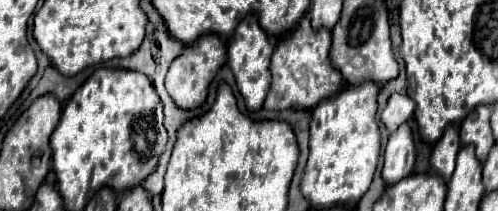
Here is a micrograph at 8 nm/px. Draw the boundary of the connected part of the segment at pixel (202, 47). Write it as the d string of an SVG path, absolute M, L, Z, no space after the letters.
M203 34L197 42L185 46L185 52L181 52L177 60L173 60L173 64L169 66L167 78L165 78L165 88L179 108L195 108L205 102L207 86L211 84L215 72L223 66L225 54L227 54L227 48L219 36Z

